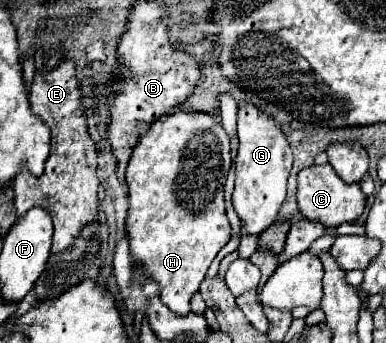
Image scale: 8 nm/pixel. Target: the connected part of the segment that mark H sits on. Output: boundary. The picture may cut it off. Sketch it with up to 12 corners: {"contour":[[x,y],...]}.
{"contour":[[176,111],[126,169],[130,255],[180,317],[230,241],[230,139]]}

